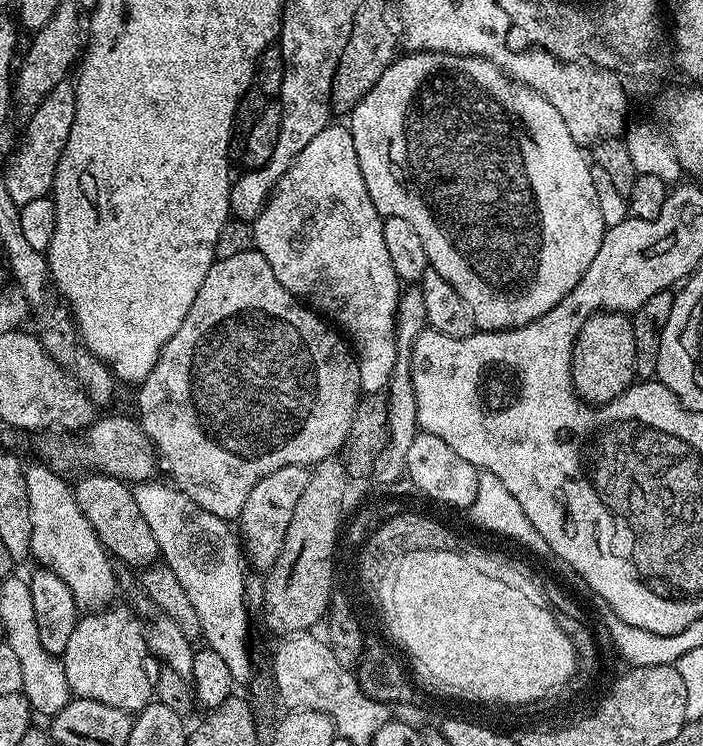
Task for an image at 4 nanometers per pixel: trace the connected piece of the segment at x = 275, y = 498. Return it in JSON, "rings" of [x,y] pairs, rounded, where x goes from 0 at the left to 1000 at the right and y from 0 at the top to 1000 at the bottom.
{"rings":[[[431,622],[401,625],[401,630],[378,635],[378,641],[373,641],[373,646],[367,646],[361,657],[356,657],[356,668],[350,668],[350,678],[344,678],[339,693],[339,713],[344,720],[351,749],[354,745],[360,759],[370,765],[366,768],[380,768],[390,759],[390,753],[395,753],[395,743],[401,743],[401,727],[407,727],[413,693],[418,689],[418,678],[424,678],[424,672],[435,657],[440,637],[440,629]]]}

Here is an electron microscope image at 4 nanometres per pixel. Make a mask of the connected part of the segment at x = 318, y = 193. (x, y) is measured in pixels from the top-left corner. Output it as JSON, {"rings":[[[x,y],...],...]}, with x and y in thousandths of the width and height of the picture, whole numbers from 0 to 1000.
{"rings":[[[468,165],[458,180],[445,185],[393,245],[373,287],[357,296],[358,326],[415,397],[442,410],[494,452],[504,468],[514,521],[523,528],[541,528],[550,521],[563,489],[563,412],[572,378],[560,367],[555,339],[543,320],[545,294],[532,271],[526,271],[526,255],[521,255],[515,223],[509,223],[501,173],[478,165]]]}

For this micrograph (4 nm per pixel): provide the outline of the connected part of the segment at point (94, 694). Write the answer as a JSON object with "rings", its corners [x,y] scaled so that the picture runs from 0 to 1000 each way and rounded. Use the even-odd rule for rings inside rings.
{"rings":[[[155,812],[141,820],[115,824],[105,839],[105,850],[100,850],[100,861],[94,861],[88,883],[97,917],[110,934],[151,941],[151,946],[168,946],[168,952],[192,957],[219,938],[219,901],[211,897],[211,855],[206,838],[199,838],[198,828],[185,816],[165,814]]]}

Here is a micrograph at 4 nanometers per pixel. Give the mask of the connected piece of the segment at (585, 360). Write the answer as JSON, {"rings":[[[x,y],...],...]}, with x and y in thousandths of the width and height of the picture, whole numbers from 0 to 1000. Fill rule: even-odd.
{"rings":[[[848,418],[826,441],[817,458],[814,517],[826,538],[844,544],[865,542],[898,520],[906,508],[905,465],[899,430],[885,418]]]}

